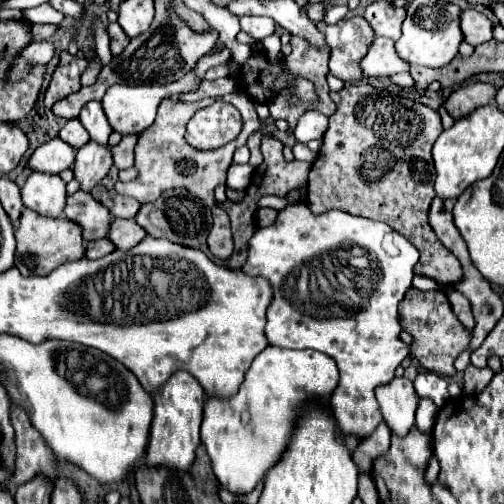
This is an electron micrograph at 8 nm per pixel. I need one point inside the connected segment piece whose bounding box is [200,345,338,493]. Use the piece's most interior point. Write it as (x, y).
(279, 381)

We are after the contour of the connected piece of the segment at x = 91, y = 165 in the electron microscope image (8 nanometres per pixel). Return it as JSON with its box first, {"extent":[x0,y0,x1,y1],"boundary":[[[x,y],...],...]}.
{"extent":[74,141,112,191],"boundary":[[[88,141],[84,147],[78,149],[74,177],[80,181],[82,191],[90,191],[108,175],[110,167],[112,167],[110,147],[104,147],[96,141]]]}

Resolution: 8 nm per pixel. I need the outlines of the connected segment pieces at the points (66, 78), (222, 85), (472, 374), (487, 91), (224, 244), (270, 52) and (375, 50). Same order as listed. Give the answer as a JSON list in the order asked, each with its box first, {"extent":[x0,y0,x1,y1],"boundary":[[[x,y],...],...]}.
[{"extent":[44,53,88,109],"boundary":[[[60,53],[60,65],[58,69],[54,71],[52,75],[52,81],[50,81],[50,87],[46,91],[46,97],[44,97],[44,103],[46,107],[50,109],[56,101],[76,93],[80,89],[80,75],[84,73],[88,61],[86,59],[78,59],[78,57],[72,57],[70,53]]]},{"extent":[180,79,236,101],"boundary":[[[216,79],[216,81],[204,81],[194,93],[182,93],[180,101],[200,101],[204,97],[222,97],[236,89],[236,83],[230,83],[228,79]]]},{"extent":[464,365,494,395],"boundary":[[[468,365],[464,371],[464,393],[466,395],[478,395],[490,383],[493,376],[494,371],[490,367],[476,369],[474,365]]]},{"extent":[442,83,496,119],"boundary":[[[470,83],[470,85],[456,89],[444,101],[442,107],[452,115],[452,119],[460,119],[460,117],[472,113],[476,107],[492,103],[494,101],[492,95],[496,95],[496,87],[492,87],[488,83]]]},{"extent":[208,213,232,259],"boundary":[[[212,213],[212,229],[208,233],[208,249],[218,259],[230,259],[232,255],[232,233],[230,233],[230,219],[226,213]]]},{"extent":[261,33,281,61],"boundary":[[[274,33],[261,40],[261,42],[265,47],[268,57],[275,61],[277,59],[278,53],[280,53],[281,50],[280,37]]]},{"extent":[360,37,410,77],"boundary":[[[374,37],[368,53],[360,61],[360,69],[366,77],[388,77],[402,71],[408,71],[410,65],[404,63],[394,49],[392,39]]]}]

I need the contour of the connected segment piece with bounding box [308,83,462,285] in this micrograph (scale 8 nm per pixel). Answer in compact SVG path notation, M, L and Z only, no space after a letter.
M346 83L340 91L330 91L332 101L338 105L338 111L330 117L330 127L324 133L322 147L312 163L308 175L308 197L310 211L314 215L326 213L330 209L340 209L350 215L366 217L372 221L382 221L390 225L394 231L404 235L418 251L420 261L414 267L416 275L430 277L440 285L454 285L460 281L462 267L460 261L446 251L444 245L438 243L432 227L424 221L428 217L428 207L436 197L434 191L434 161L432 161L432 145L442 133L438 111L412 101L400 95L392 95L388 91L378 91L370 83Z

